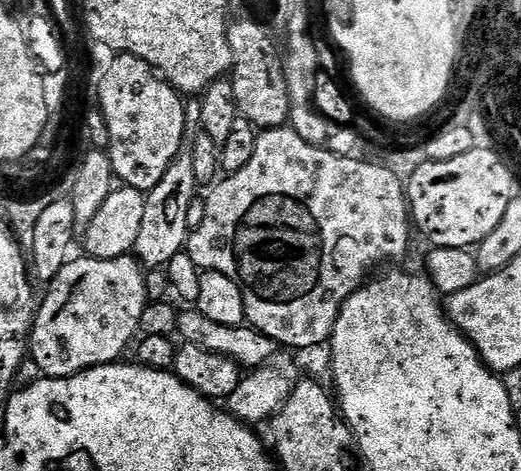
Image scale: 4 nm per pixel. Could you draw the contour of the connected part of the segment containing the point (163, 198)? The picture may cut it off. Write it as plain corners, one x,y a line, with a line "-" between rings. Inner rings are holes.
189,99
185,103
185,112
186,128
183,132
182,148
179,149
174,163
170,164
170,168
162,176
162,180
145,195
141,231
138,232
133,253
136,260
148,270
167,267
170,260
185,249
190,233
187,213
190,210
190,204
198,196
199,187
197,176
194,174
193,146
194,140
201,131
200,100

